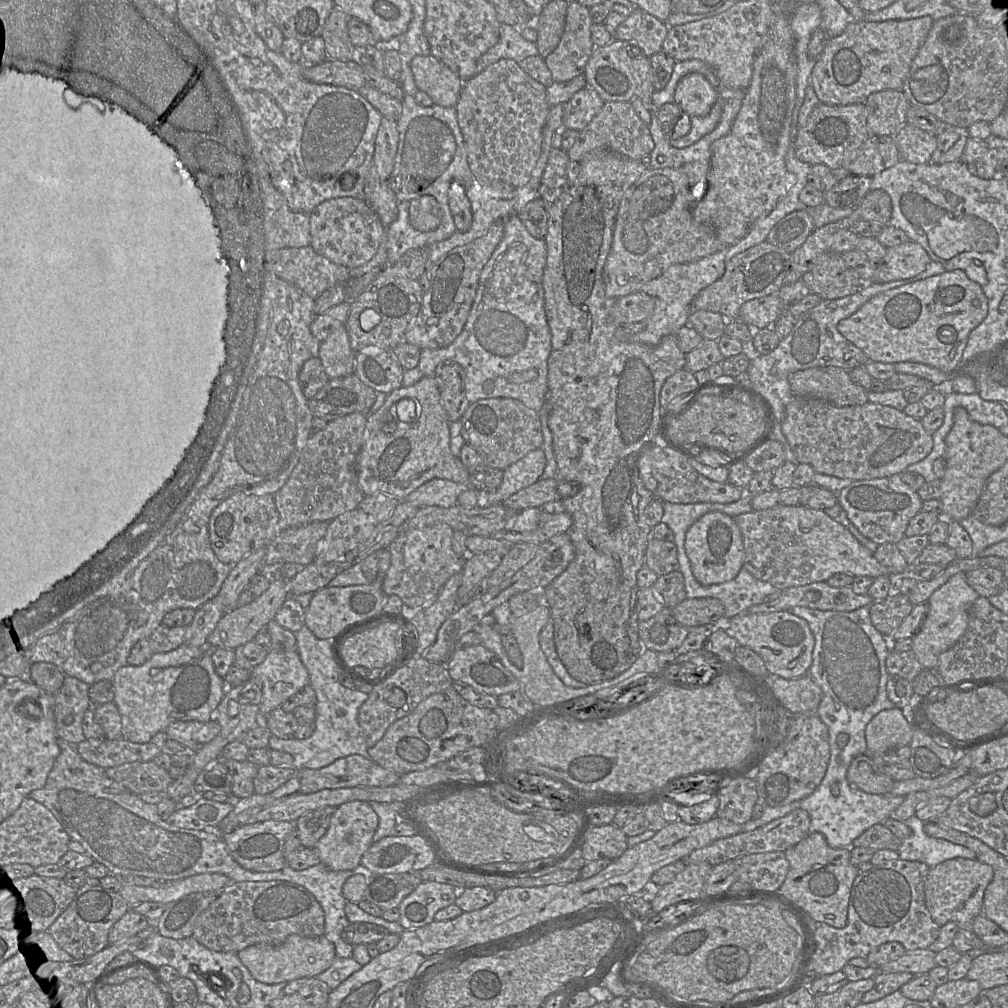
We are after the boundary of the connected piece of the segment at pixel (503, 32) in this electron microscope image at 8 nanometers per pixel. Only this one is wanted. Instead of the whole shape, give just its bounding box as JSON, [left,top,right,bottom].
[476,24,539,75]

